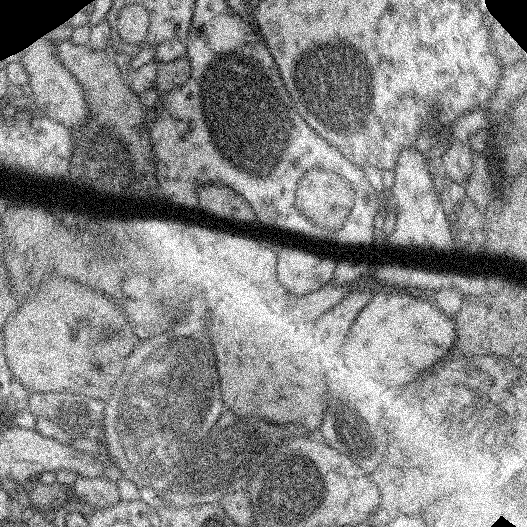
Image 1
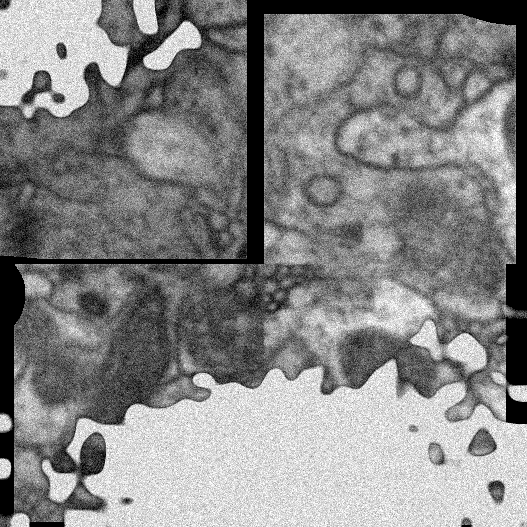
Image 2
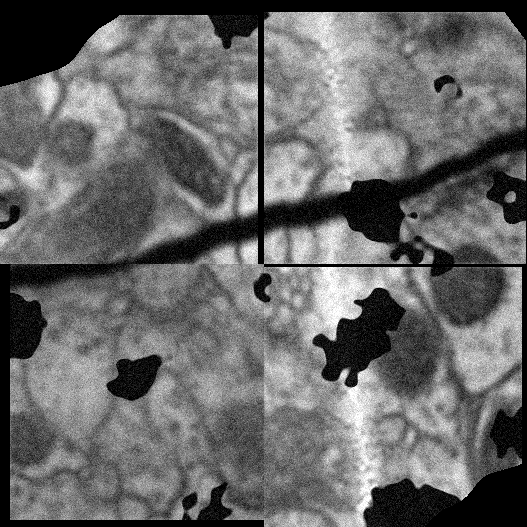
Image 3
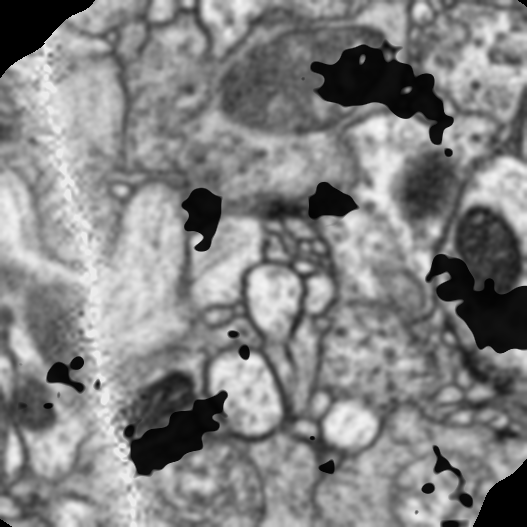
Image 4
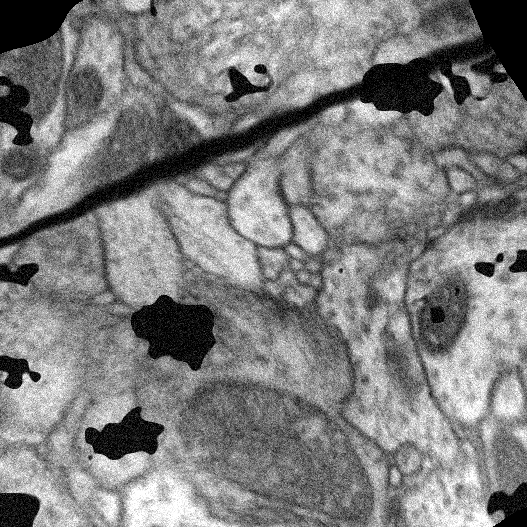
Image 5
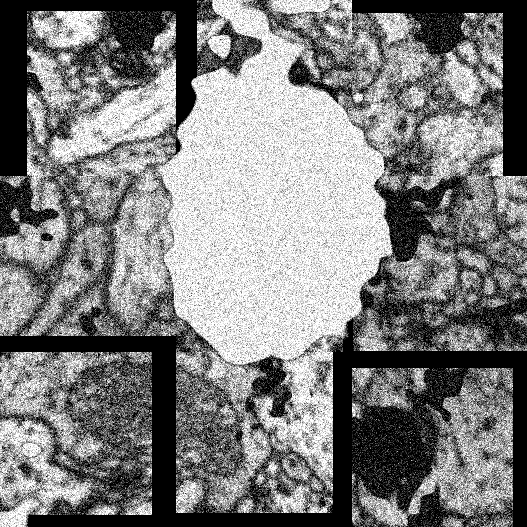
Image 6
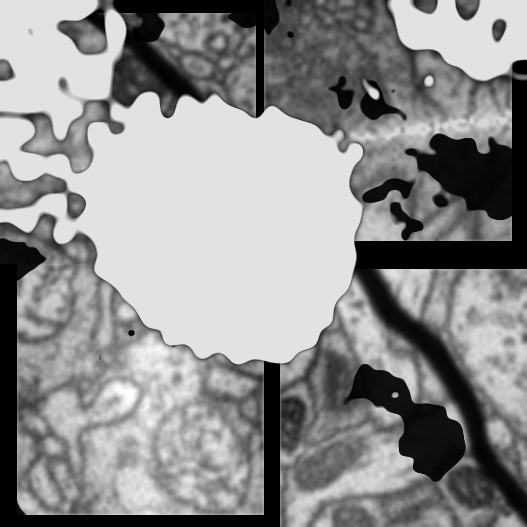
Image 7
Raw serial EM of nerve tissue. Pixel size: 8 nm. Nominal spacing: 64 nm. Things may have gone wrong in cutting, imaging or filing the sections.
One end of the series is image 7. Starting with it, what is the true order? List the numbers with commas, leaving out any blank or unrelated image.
7, 6, 5, 4, 3, 2, 1

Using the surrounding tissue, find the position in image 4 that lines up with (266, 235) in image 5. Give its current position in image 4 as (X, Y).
(278, 275)

